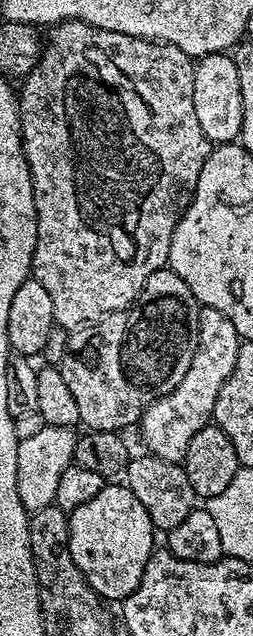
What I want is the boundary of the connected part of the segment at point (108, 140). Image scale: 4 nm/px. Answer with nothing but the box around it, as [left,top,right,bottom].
[17,29,213,329]

